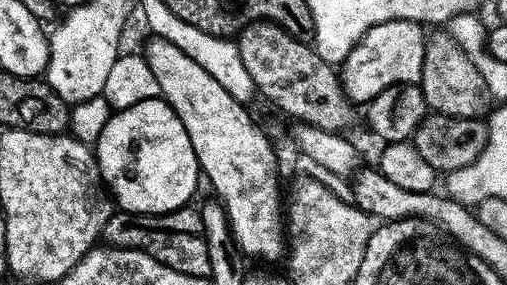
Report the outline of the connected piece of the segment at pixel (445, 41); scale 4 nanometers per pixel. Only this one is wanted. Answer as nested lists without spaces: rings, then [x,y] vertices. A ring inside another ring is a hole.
[[[435,30],[428,35],[420,86],[425,95],[426,105],[434,113],[442,116],[481,118],[490,111],[491,97],[487,90],[487,82],[483,82],[483,74],[479,74],[475,62],[467,58],[459,42],[455,42],[448,31]]]

